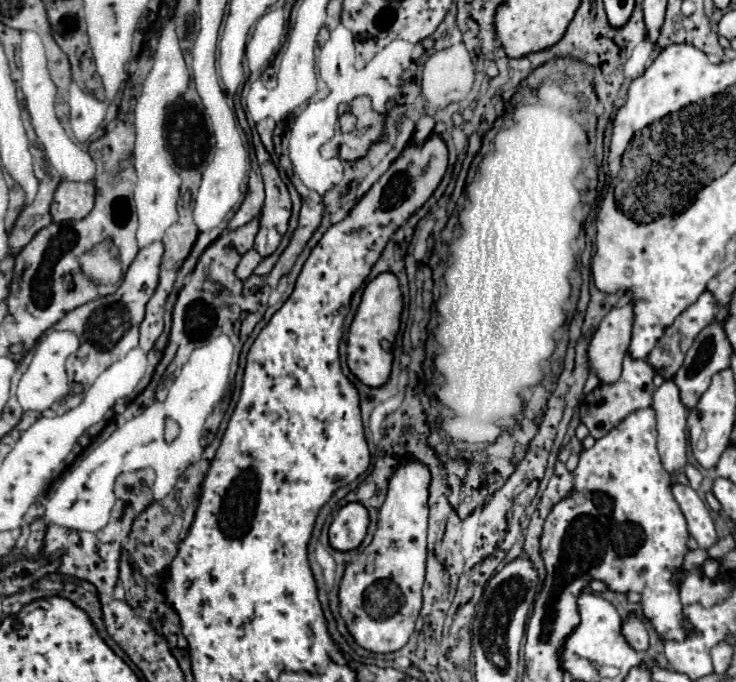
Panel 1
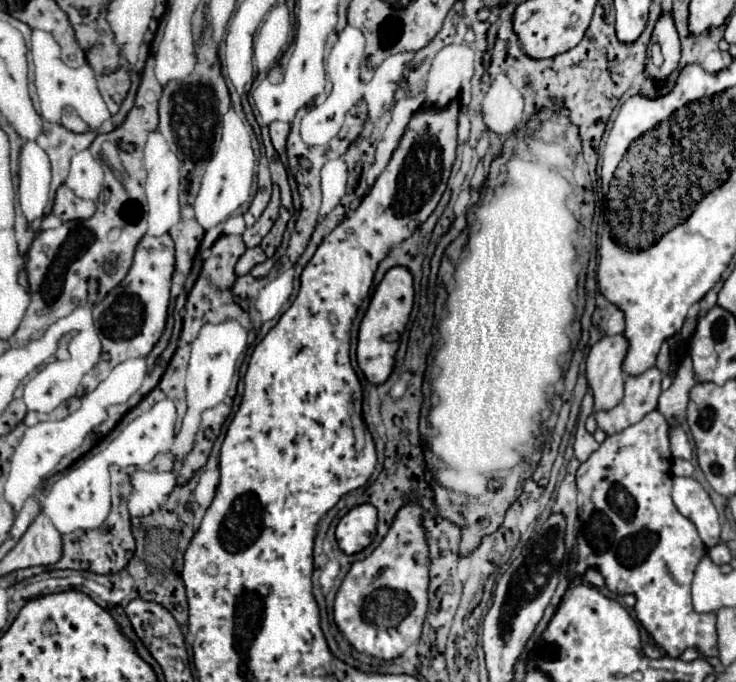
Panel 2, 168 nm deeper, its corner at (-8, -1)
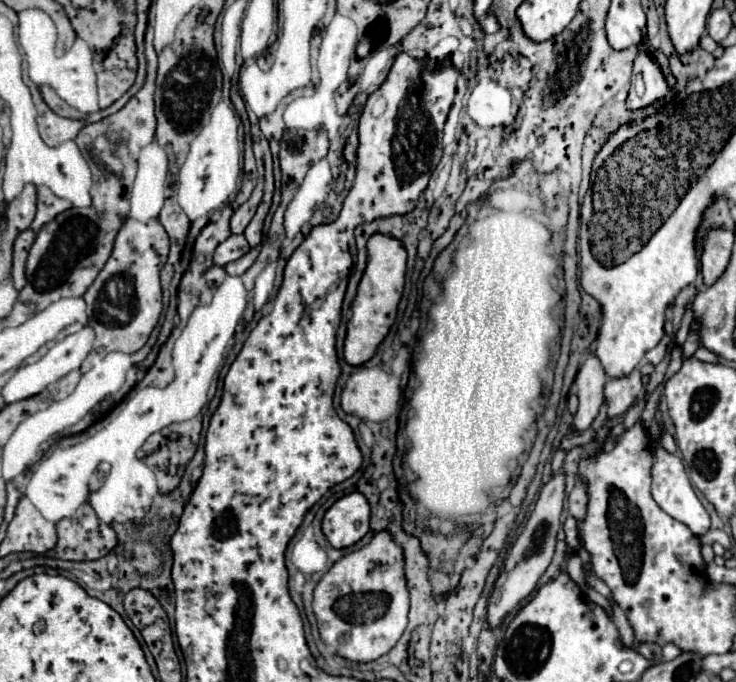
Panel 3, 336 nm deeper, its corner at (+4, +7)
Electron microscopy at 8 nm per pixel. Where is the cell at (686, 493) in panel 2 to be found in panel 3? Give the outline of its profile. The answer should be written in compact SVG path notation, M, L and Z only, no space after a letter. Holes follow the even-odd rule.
M656 447L656 451L654 451L652 497L654 497L654 501L656 501L670 517L674 517L676 521L688 525L694 535L700 537L700 535L704 535L704 533L710 529L710 517L708 517L704 505L700 503L696 491L692 489L690 479L688 479L688 473L686 473L680 457L666 453L662 447Z

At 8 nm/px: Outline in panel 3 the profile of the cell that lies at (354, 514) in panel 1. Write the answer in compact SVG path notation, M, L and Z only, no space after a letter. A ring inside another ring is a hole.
M362 493L338 499L322 519L322 531L334 549L344 549L368 533L370 507Z

